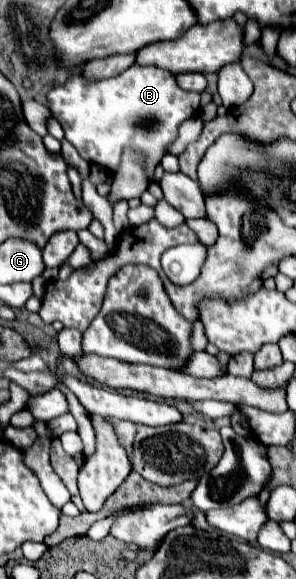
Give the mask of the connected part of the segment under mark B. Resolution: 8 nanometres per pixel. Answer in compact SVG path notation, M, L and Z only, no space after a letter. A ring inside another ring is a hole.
M130 66L122 74L114 78L106 78L104 82L84 82L80 74L74 74L66 84L56 86L48 92L48 108L52 116L62 124L66 140L80 152L84 160L90 164L104 166L106 170L114 172L120 166L124 150L132 150L144 158L144 170L148 178L154 176L156 166L160 164L162 156L168 154L170 144L178 138L178 126L196 116L200 110L200 94L184 92L178 84L174 74L168 74L156 66Z

